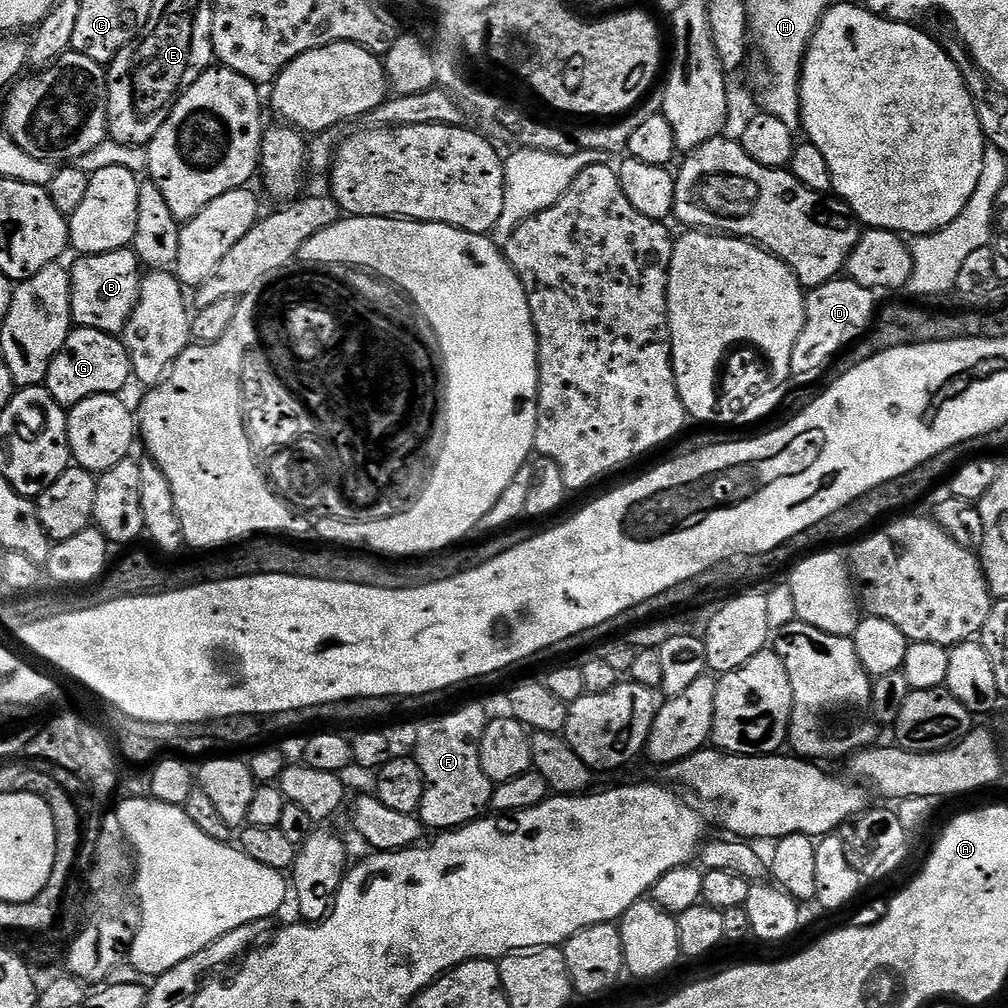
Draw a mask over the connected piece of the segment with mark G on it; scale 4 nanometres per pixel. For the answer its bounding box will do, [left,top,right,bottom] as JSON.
[46,327,133,410]

